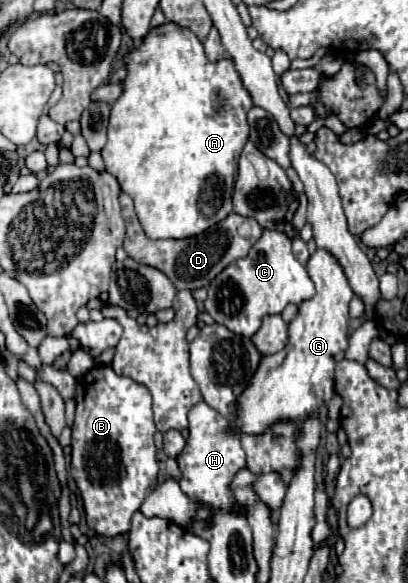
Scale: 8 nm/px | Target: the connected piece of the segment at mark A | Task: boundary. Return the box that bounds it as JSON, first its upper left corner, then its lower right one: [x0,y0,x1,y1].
[102,24,254,238]

